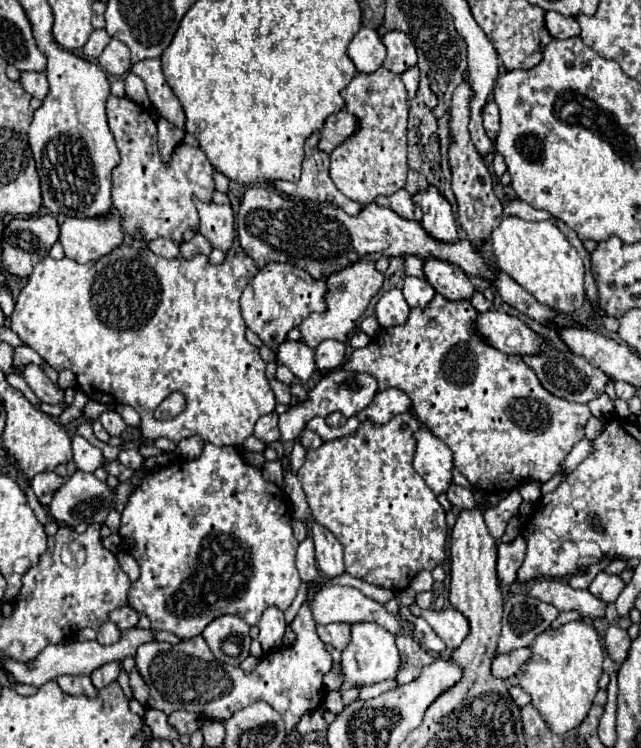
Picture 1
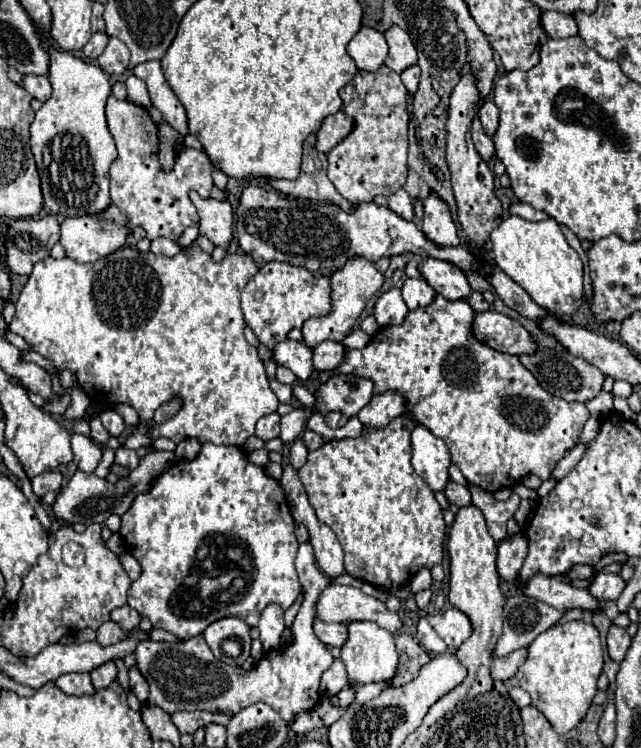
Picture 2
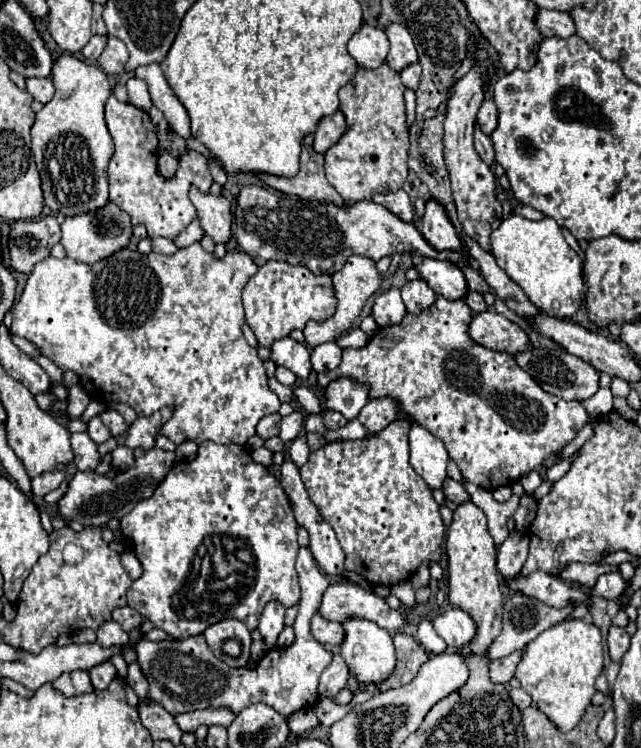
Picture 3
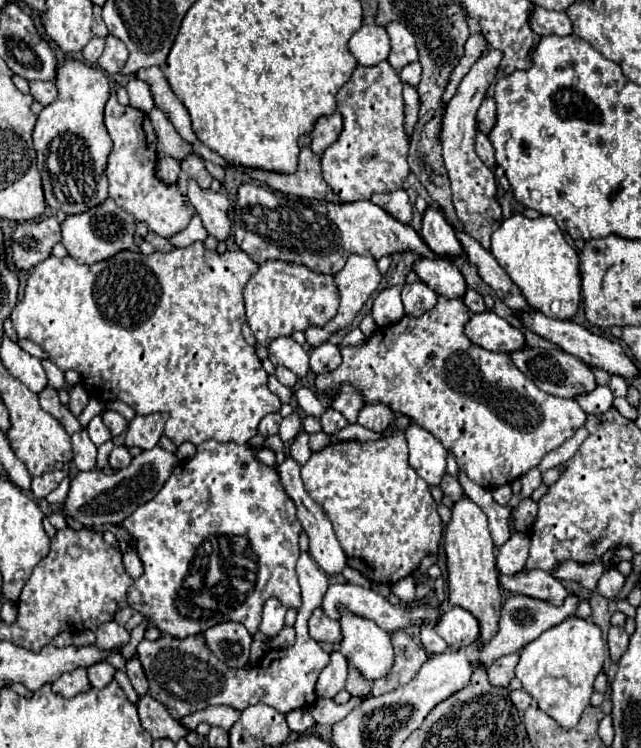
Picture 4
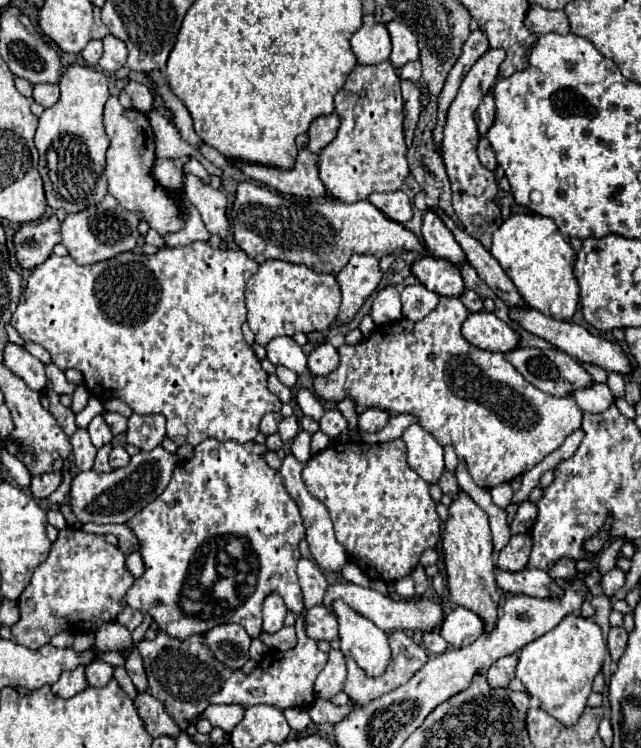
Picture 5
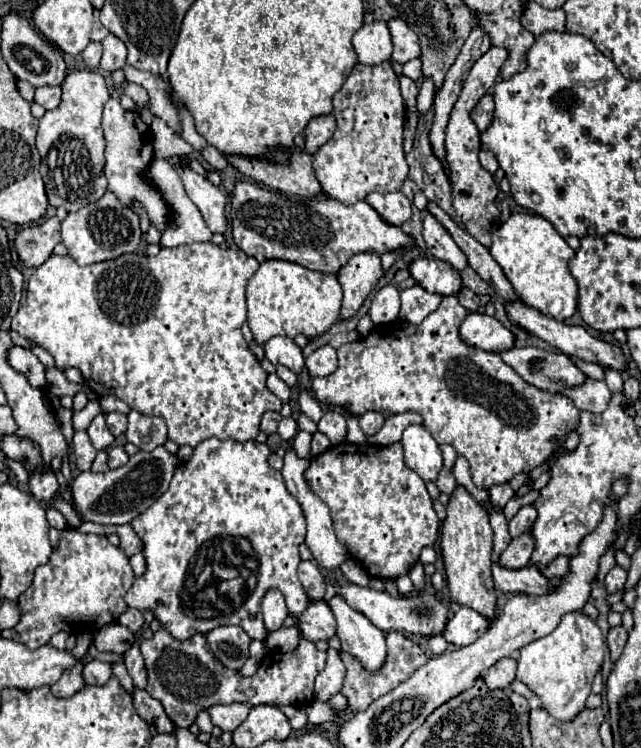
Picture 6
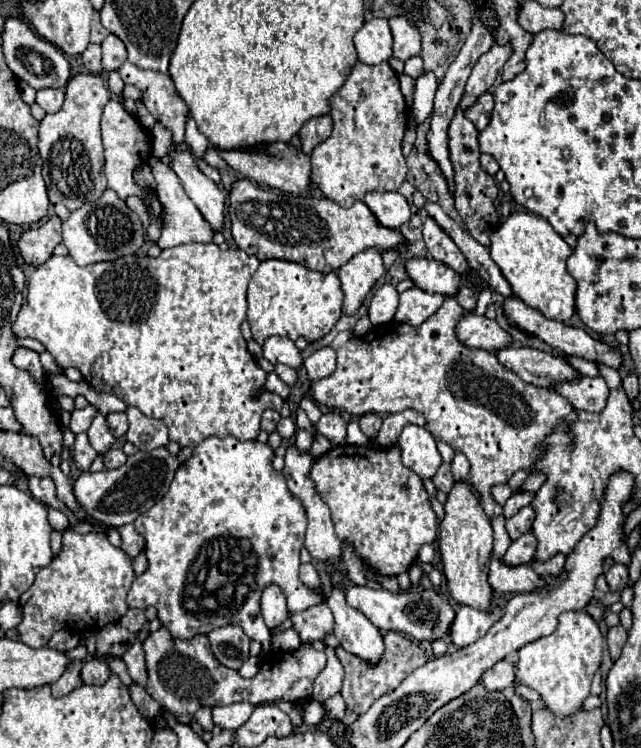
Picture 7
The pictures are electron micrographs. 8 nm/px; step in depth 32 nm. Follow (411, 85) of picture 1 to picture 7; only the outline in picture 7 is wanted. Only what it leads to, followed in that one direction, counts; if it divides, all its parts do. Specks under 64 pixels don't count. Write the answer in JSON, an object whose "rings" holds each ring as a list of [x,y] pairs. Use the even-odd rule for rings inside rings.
{"rings":[[[412,56],[412,60],[406,60],[404,74],[412,76],[412,78],[418,78],[422,74],[422,58],[420,56]]]}

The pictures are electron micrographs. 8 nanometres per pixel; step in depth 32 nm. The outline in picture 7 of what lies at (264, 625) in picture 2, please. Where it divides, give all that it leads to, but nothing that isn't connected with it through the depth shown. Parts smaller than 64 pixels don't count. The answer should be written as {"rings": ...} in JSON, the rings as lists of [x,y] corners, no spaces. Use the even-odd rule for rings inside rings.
{"rings":[[[270,584],[262,592],[262,616],[268,628],[274,628],[282,624],[282,620],[288,618],[288,606],[286,596],[278,584]]]}

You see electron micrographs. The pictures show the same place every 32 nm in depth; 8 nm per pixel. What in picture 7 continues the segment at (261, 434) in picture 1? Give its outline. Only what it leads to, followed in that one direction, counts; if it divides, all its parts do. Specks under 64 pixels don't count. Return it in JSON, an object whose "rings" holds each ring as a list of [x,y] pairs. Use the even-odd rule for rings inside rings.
{"rings":[[[268,408],[268,410],[262,414],[262,430],[266,430],[266,432],[274,432],[278,420],[280,420],[280,414],[278,414],[276,410]]]}

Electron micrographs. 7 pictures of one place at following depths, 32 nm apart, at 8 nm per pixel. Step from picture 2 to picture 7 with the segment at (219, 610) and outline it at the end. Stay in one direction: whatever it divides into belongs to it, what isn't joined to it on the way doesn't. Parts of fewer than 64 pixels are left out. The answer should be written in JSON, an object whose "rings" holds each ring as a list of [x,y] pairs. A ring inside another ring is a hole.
{"rings":[[[212,436],[194,448],[192,458],[180,464],[168,494],[134,522],[136,530],[146,540],[144,552],[148,556],[148,570],[136,576],[128,592],[126,602],[130,608],[146,610],[154,606],[162,626],[168,628],[174,638],[182,640],[236,624],[252,640],[262,644],[260,658],[264,658],[272,648],[272,634],[260,612],[260,594],[268,584],[278,584],[284,590],[290,612],[302,612],[312,604],[324,602],[322,588],[308,588],[298,578],[308,518],[304,516],[300,500],[288,492],[284,474],[272,468],[272,458],[274,450],[268,444],[258,440],[244,442],[234,436]]]}

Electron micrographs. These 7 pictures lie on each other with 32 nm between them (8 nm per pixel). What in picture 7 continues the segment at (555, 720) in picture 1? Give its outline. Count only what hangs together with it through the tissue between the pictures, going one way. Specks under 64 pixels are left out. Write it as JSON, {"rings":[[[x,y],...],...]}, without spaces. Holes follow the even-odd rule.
{"rings":[[[564,612],[558,618],[558,626],[550,636],[538,638],[518,650],[516,662],[516,678],[534,688],[548,710],[556,716],[568,716],[582,708],[582,702],[590,694],[590,682],[600,668],[604,650],[604,638],[598,622],[586,612]]]}

